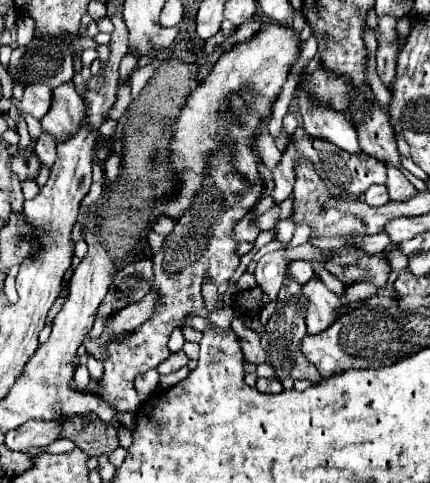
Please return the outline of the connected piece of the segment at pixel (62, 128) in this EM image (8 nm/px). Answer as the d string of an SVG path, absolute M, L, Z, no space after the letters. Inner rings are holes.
M72 80L68 84L60 84L52 90L52 108L48 114L40 120L42 130L50 132L56 142L66 140L76 132L76 128L84 120L84 104L80 94L76 92L76 86Z

